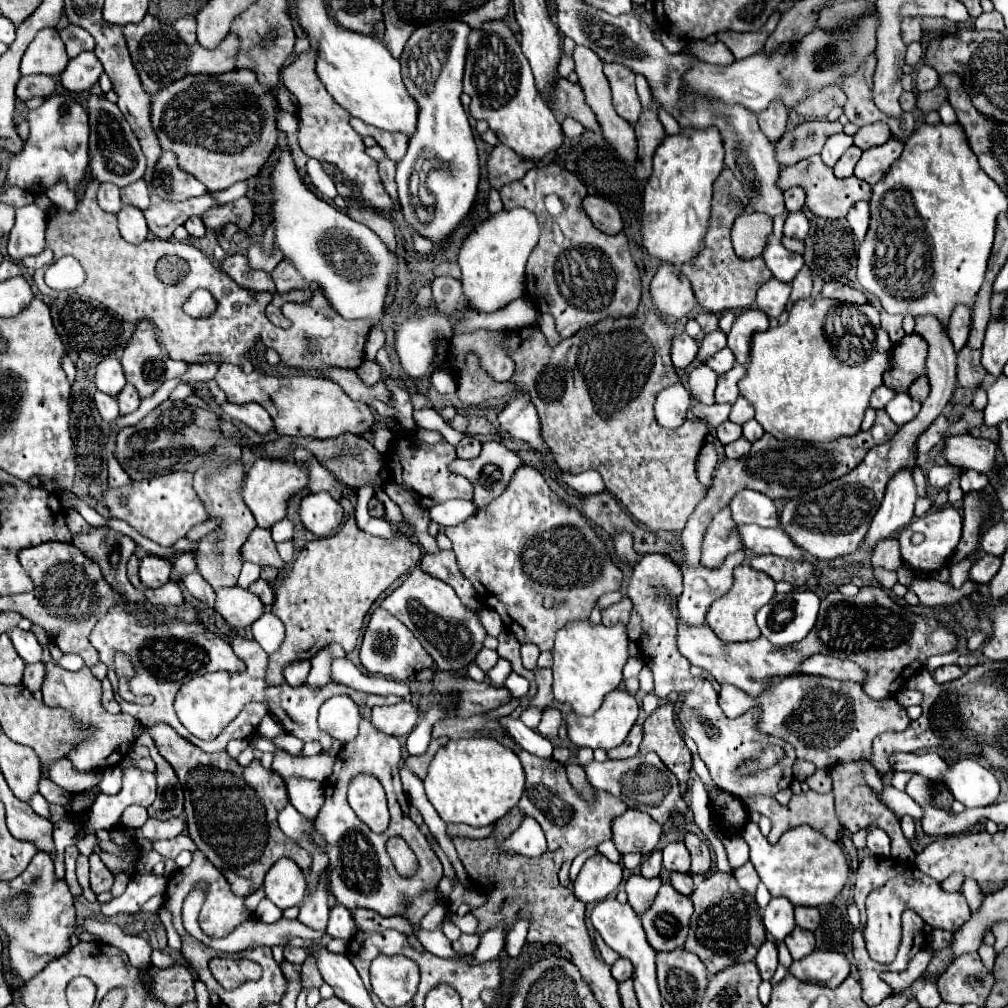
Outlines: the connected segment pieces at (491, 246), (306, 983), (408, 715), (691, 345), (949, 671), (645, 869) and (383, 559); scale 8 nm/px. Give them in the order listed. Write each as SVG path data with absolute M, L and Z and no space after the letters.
M502 209L488 219L480 221L462 241L460 253L462 253L462 289L464 295L470 301L470 307L492 313L510 301L524 297L524 271L526 261L538 243L540 225L538 217L534 213L528 213L526 209Z
M308 951L308 959L302 963L302 969L300 969L300 979L302 979L302 989L310 989L310 987L316 987L320 989L320 985L324 983L318 967L316 967L316 961L314 961L314 953Z
M406 701L396 705L372 707L372 725L386 735L408 735L418 723L418 707Z
M684 331L676 333L676 337L672 339L672 349L670 349L674 367L688 367L696 359L696 351L698 351L698 345L692 337L688 337Z
M946 665L946 667L940 667L940 669L934 671L934 679L938 683L948 683L948 681L960 679L962 675L964 675L964 671L958 665Z
M660 851L650 853L640 865L640 873L642 873L642 877L648 877L648 879L658 877L662 873L662 853Z
M350 517L336 535L326 537L326 539L314 539L308 541L302 551L298 553L294 567L290 573L280 575L274 583L272 589L276 593L276 599L270 607L270 611L284 623L286 627L286 639L282 643L282 647L270 655L268 661L268 671L266 671L266 679L272 685L284 683L282 677L282 669L288 663L294 661L302 661L302 659L312 659L320 649L328 647L330 643L338 643L346 653L350 653L360 637L360 629L364 623L364 617L370 609L370 605L406 571L410 571L414 565L420 563L422 551L416 543L412 543L408 537L400 537L400 539L382 539L382 537L374 537L370 533L364 533L362 529L356 527L354 517Z

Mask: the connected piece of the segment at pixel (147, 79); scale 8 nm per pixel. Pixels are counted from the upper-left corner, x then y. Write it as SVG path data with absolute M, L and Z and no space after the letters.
M146 15L140 23L134 25L126 25L122 27L130 55L132 55L132 63L140 75L140 81L144 85L144 89L152 95L158 89L164 89L166 85L186 77L186 65L188 65L188 57L190 57L190 47L178 37L178 33L174 33L174 27L168 23L160 23L156 17Z

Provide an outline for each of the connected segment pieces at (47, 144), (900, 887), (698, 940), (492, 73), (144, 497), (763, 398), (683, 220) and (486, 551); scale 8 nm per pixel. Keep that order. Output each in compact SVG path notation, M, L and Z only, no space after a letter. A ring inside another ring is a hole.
M52 95L38 109L30 111L28 123L30 137L24 143L24 151L16 153L10 161L8 185L44 193L64 177L68 187L76 191L88 167L88 113L84 107L66 95Z
M906 863L904 873L898 873L882 889L876 889L866 897L866 927L862 931L866 949L874 961L878 963L894 961L898 945L901 943L900 915L904 909L914 909L914 913L922 915L922 919L930 927L940 927L946 931L956 931L970 919L970 909L962 893L946 893L940 887L940 883L924 875L916 865Z
M712 873L708 875L690 895L692 903L694 903L694 915L690 919L690 933L688 939L684 943L684 949L690 953L696 953L700 957L700 961L706 965L708 973L720 973L722 969L742 963L742 961L754 961L758 949L762 947L762 943L766 941L766 931L764 925L758 921L756 917L756 903L742 893L742 889L738 887L736 879L732 873Z
M486 21L482 29L472 29L468 37L468 53L466 53L466 65L464 65L464 93L472 97L470 101L470 115L476 121L486 121L490 129L496 133L500 143L510 147L522 157L528 159L542 159L548 151L554 151L562 145L562 127L558 117L552 113L552 109L544 103L542 95L536 89L532 69L528 65L528 59L520 51L520 43L512 29L502 21Z
M174 471L166 477L154 477L146 481L132 481L130 485L118 489L104 489L102 505L110 511L114 519L122 519L132 525L140 535L148 537L150 541L172 547L178 539L186 537L186 533L196 525L208 519L204 503L192 489L192 473L188 471ZM120 497L126 497L128 503L120 505Z
M824 297L802 299L792 307L784 325L754 335L748 373L740 381L740 395L754 405L756 421L776 439L818 443L842 435L856 435L872 391L882 385L882 373L890 369L892 347L888 333L880 327L878 309L870 303L850 305Z
M682 129L678 135L668 135L654 153L654 169L644 187L642 199L642 245L646 253L660 261L680 267L704 249L704 235L710 221L712 209L712 185L724 167L724 147L718 129Z
M520 467L512 477L506 493L494 499L482 513L470 517L456 527L446 527L444 531L448 539L452 539L452 549L456 553L460 573L478 589L482 585L486 589L486 599L496 597L504 611L524 629L524 637L517 640L521 645L532 643L540 651L550 651L554 645L554 635L570 621L588 619L596 601L610 591L618 591L622 583L622 571L610 559L610 553L604 541L590 527L586 517L558 497L542 473L532 467ZM552 597L552 609L544 607L544 599Z

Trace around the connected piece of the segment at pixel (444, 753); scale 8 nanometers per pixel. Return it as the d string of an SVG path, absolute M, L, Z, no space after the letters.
M472 737L448 741L436 751L424 779L424 789L428 801L446 823L486 827L502 819L520 801L524 783L524 769L514 751L494 739Z

